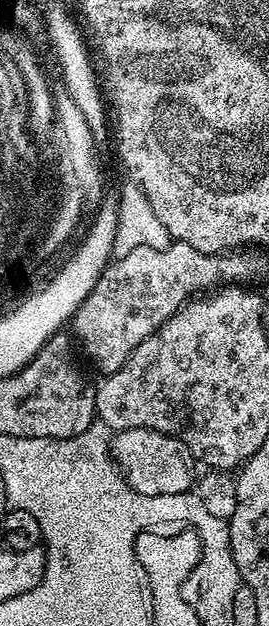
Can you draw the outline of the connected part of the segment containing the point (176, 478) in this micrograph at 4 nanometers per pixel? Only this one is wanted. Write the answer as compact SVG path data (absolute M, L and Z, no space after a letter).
M127 427L112 436L110 444L113 459L120 468L124 482L143 495L183 495L194 487L190 456L174 437L150 429Z

